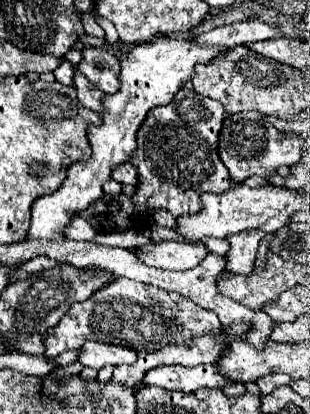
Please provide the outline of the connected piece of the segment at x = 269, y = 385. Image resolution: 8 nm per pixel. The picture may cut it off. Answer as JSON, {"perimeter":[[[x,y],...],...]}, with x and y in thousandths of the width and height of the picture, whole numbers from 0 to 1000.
{"perimeter":[[[865,903],[852,913],[832,913],[832,937],[845,952],[871,952],[884,947],[897,932],[929,932],[942,928],[942,913],[929,913],[929,903]]]}

